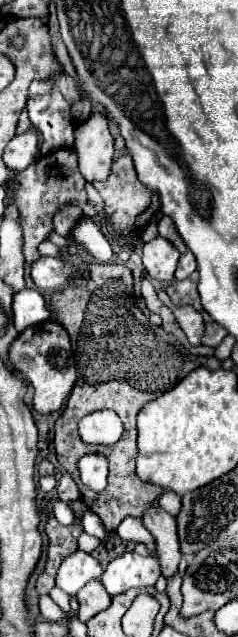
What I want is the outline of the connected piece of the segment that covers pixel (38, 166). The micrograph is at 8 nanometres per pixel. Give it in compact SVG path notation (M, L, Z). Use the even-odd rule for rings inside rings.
M60 149L60 153L50 153L46 157L40 157L36 163L32 163L24 173L18 175L18 191L16 191L16 203L22 213L22 229L24 229L24 257L26 263L32 265L40 257L38 245L50 237L54 231L52 219L58 209L68 205L70 201L86 201L86 181L82 173L78 171L78 161L74 149Z

